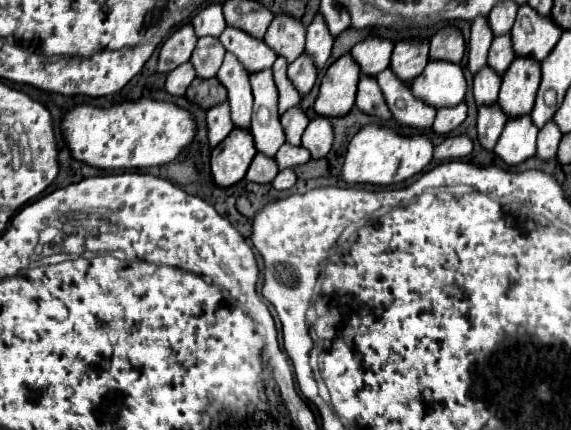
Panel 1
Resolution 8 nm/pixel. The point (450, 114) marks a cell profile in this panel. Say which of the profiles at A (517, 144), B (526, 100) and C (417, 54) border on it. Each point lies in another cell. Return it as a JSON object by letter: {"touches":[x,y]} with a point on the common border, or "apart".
{"A":"apart","B":"apart","C":"apart"}

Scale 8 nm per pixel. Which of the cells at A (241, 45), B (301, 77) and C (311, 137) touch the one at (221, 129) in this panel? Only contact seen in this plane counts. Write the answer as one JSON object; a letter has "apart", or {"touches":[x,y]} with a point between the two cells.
{"A":"apart","B":"apart","C":"apart"}

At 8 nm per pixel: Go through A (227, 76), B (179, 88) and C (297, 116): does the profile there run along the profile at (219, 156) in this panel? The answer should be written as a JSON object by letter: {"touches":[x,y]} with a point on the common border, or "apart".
{"A":{"touches":[240,128]},"B":"apart","C":"apart"}

